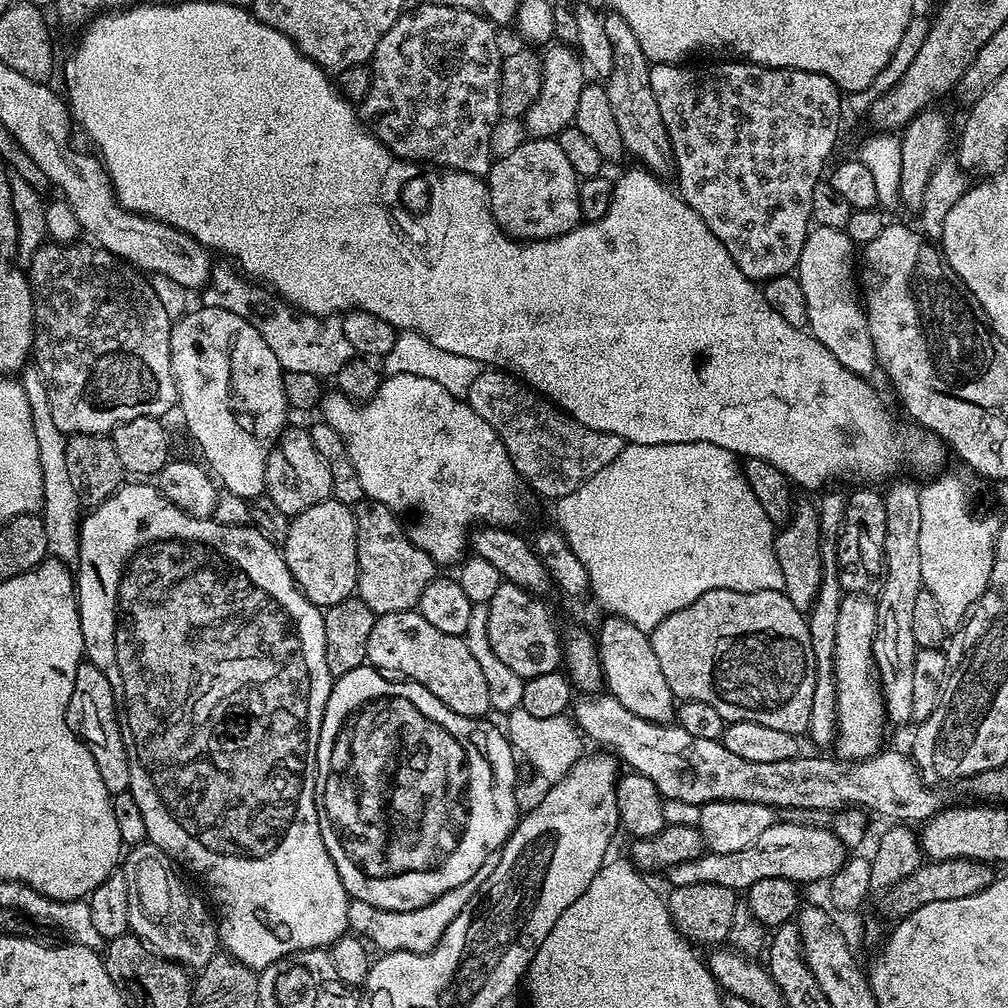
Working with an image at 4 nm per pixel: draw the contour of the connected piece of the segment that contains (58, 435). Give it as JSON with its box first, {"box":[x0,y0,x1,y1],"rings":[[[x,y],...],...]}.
{"box":[20,364,82,570],"rings":[[[34,364],[24,366],[20,381],[29,403],[34,438],[37,439],[38,456],[42,467],[43,506],[40,515],[46,531],[48,553],[53,559],[62,561],[68,569],[74,570],[80,564],[79,521],[82,516],[82,505],[77,491],[71,485],[70,474],[67,473],[66,442],[68,436],[55,425],[49,395],[46,394],[45,380]]]}

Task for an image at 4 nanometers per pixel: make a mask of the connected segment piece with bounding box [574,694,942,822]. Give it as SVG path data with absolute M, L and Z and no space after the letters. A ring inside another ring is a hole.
M607 694L585 695L575 701L574 712L575 708L574 723L577 729L589 741L592 739L596 746L607 750L623 763L625 760L631 771L650 778L650 782L654 782L665 801L677 800L703 806L715 800L742 800L766 804L773 810L813 808L816 812L822 811L823 808L844 810L849 806L855 806L869 813L877 812L878 815L885 816L888 822L907 822L911 816L917 816L923 822L935 816L942 807L940 796L936 793L937 789L920 779L920 772L917 771L911 755L905 753L903 756L900 752L881 750L866 760L827 760L824 756L801 754L794 758L786 758L786 762L746 762L746 758L730 754L730 750L726 750L726 746L720 740L694 738L694 734L686 734L686 730L678 726L655 724L646 718L638 718L638 714L630 714L630 710L622 706L622 702Z

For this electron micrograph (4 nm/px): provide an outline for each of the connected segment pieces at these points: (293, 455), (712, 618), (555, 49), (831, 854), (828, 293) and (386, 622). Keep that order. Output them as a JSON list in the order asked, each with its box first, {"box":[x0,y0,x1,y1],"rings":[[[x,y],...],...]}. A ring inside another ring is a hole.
[{"box":[264,427,332,518],"rings":[[[285,427],[280,438],[272,448],[266,462],[264,475],[264,491],[269,500],[284,518],[291,518],[302,514],[302,510],[310,510],[310,506],[318,506],[318,502],[329,499],[332,495],[330,469],[318,450],[314,450],[314,442],[310,442],[310,434],[303,427]]]},{"box":[650,590,816,737],"rings":[[[710,590],[706,594],[694,598],[694,602],[690,602],[690,606],[682,606],[682,610],[674,610],[674,614],[662,618],[662,622],[658,622],[658,626],[652,629],[650,639],[654,646],[654,655],[658,658],[658,666],[662,666],[662,675],[666,677],[666,686],[670,686],[677,701],[706,702],[709,706],[714,706],[714,710],[718,710],[718,714],[722,714],[722,718],[726,722],[734,720],[758,722],[762,726],[782,730],[794,737],[807,733],[810,722],[810,706],[814,706],[814,682],[816,681],[814,650],[810,646],[810,630],[805,613],[799,612],[794,606],[794,602],[790,602],[790,598],[786,598],[783,592],[774,590],[754,590],[753,592]]]},{"box":[522,42,586,138],"rings":[[[552,42],[543,49],[540,69],[540,93],[524,113],[522,121],[529,137],[556,138],[562,130],[573,127],[578,110],[578,98],[582,95],[586,83],[586,65],[575,47],[564,42]]]},{"box":[666,822,846,894],"rings":[[[777,822],[742,850],[734,850],[730,854],[705,851],[704,855],[691,862],[678,862],[678,866],[670,866],[666,869],[666,877],[672,888],[709,884],[726,886],[740,894],[754,886],[758,878],[786,878],[796,881],[800,886],[812,884],[815,880],[827,882],[844,864],[845,859],[846,847],[831,827]]]},{"box":[796,225,878,378],"rings":[[[815,225],[803,244],[796,277],[806,297],[809,331],[844,369],[868,378],[878,365],[854,266],[854,251],[856,245],[845,229]]]},{"box":[366,611,490,718],"rings":[[[419,611],[382,614],[376,617],[374,626],[366,638],[367,663],[371,667],[413,684],[420,684],[434,698],[438,698],[454,714],[484,718],[489,715],[490,686],[486,686],[486,674],[478,666],[470,646],[463,636],[442,634],[442,630],[430,626]]]}]

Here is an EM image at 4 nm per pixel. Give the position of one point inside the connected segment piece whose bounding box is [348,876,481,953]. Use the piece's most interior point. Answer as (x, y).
(419, 930)

